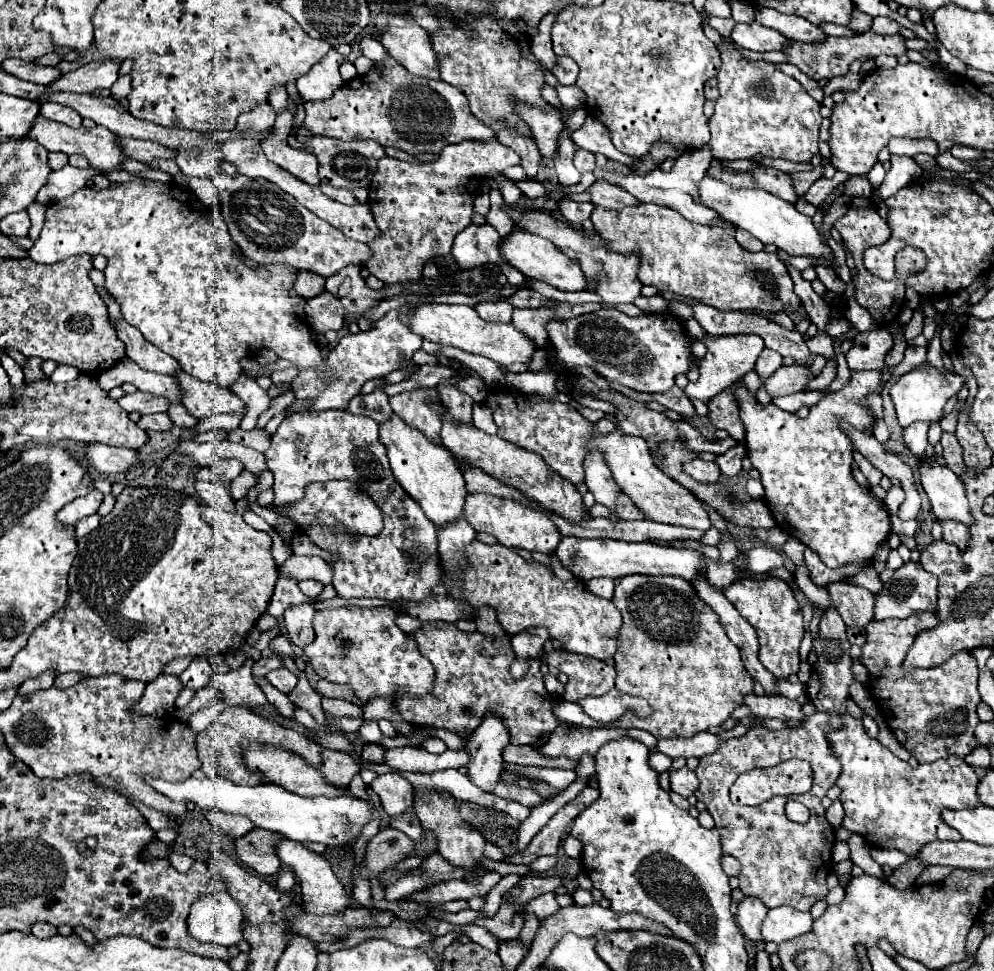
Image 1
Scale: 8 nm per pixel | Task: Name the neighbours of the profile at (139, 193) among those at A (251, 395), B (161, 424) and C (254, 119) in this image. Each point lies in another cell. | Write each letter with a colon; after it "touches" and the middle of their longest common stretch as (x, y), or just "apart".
A: touches (235, 380)
B: apart
C: apart

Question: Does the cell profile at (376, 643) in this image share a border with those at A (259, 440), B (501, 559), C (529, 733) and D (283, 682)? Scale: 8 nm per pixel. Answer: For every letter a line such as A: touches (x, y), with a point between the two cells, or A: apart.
A: apart
B: apart
C: touches (428, 661)
D: apart

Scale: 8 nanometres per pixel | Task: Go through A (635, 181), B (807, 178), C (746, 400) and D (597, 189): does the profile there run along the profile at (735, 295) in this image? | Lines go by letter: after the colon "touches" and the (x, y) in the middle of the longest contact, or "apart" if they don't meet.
A: touches (684, 216)
B: apart
C: apart
D: touches (616, 209)

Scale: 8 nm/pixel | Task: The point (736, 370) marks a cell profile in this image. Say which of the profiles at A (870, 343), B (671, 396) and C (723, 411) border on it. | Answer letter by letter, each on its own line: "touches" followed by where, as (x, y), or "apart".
A: apart
B: touches (686, 395)
C: touches (719, 393)

